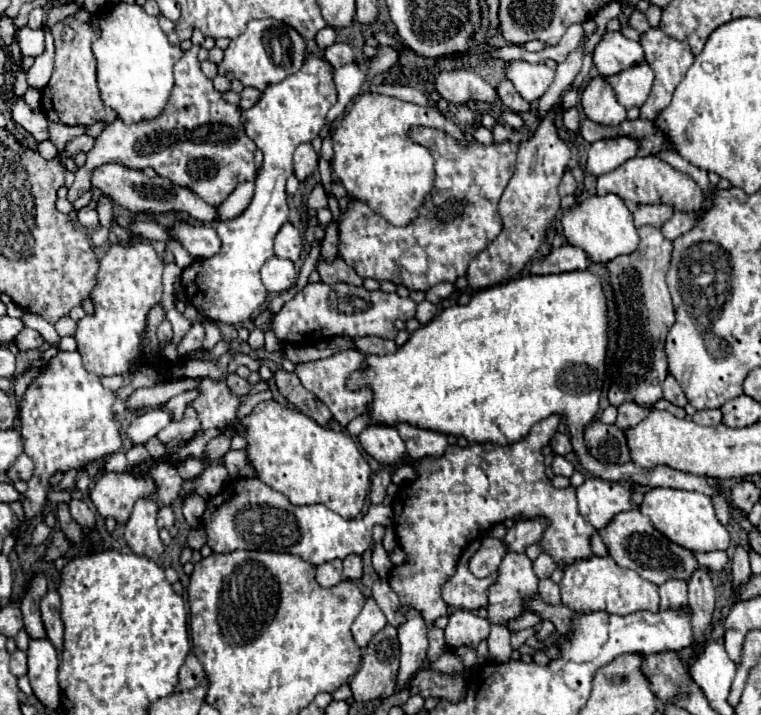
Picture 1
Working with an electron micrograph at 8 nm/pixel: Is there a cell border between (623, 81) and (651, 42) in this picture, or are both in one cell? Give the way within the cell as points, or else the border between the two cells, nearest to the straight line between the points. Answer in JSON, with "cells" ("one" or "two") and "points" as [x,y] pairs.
{"cells":"two","points":[[640,109],[650,95],[655,78],[652,67],[645,61]]}

